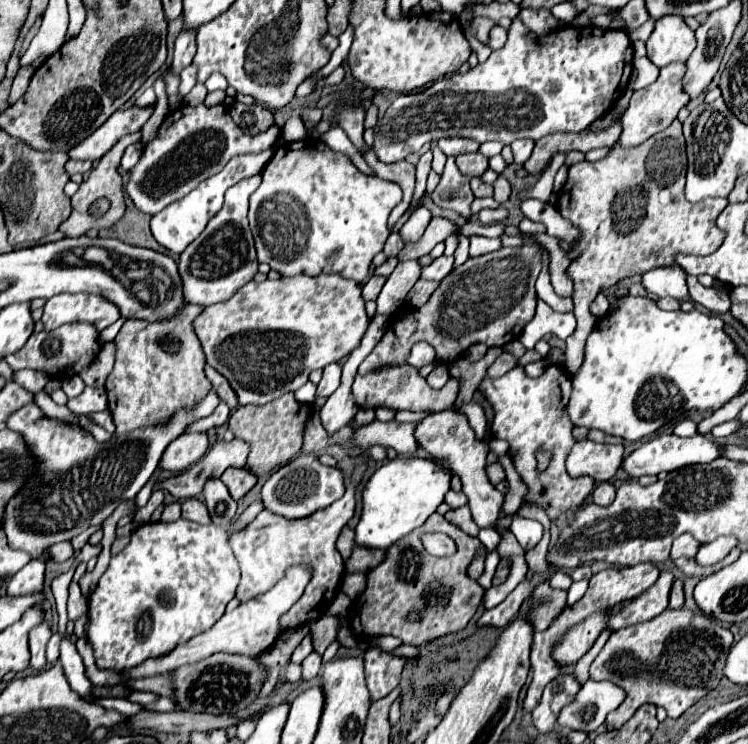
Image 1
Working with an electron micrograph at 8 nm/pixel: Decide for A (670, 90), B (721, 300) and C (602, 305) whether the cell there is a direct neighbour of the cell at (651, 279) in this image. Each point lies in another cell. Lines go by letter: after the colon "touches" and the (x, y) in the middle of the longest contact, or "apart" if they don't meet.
A: apart
B: touches (686, 286)
C: apart

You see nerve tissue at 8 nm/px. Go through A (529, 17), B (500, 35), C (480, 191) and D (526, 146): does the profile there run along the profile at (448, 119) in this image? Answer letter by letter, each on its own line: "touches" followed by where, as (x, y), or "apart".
A: touches (533, 32)
B: touches (505, 41)
C: apart
D: touches (522, 138)

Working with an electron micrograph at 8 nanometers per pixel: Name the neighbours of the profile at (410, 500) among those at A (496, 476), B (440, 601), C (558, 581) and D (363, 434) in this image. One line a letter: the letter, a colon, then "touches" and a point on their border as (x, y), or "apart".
A: apart
B: touches (410, 531)
C: apart
D: touches (406, 455)

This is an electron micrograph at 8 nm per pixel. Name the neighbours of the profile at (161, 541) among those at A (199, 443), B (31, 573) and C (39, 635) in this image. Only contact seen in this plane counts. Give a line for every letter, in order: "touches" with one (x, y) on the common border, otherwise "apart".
A: apart
B: apart
C: apart

